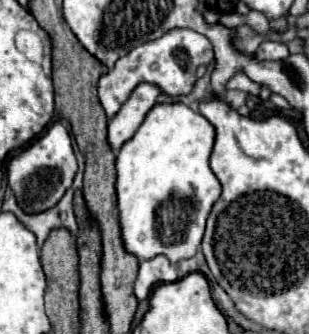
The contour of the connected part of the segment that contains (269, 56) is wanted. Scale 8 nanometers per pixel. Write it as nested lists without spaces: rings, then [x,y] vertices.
[[[264,40],[258,50],[256,50],[256,58],[262,62],[274,62],[274,60],[286,60],[290,56],[286,44],[282,42],[274,42],[274,40]]]

